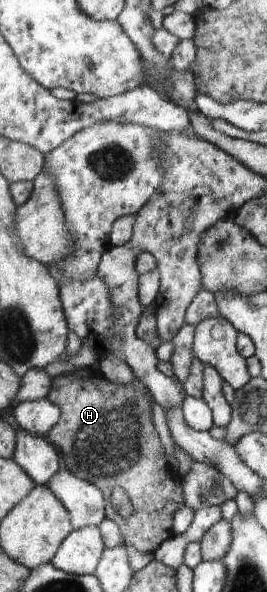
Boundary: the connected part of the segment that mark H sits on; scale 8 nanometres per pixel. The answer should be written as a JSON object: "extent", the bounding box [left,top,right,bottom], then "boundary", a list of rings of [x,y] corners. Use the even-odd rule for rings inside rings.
{"extent":[46,371,185,557],"boundary":[[[101,371],[92,373],[90,379],[78,375],[60,375],[51,379],[51,389],[46,397],[60,407],[62,415],[61,421],[58,421],[47,438],[57,449],[61,449],[68,470],[102,491],[106,501],[106,518],[120,527],[128,545],[132,545],[140,553],[154,557],[157,550],[176,535],[171,521],[176,511],[185,505],[185,486],[184,479],[173,473],[168,457],[164,457],[160,435],[152,421],[151,402],[155,398],[146,383],[134,376],[131,384],[118,385],[104,378]],[[114,487],[122,488],[133,505],[133,512],[126,519],[112,509],[110,495]]]}

